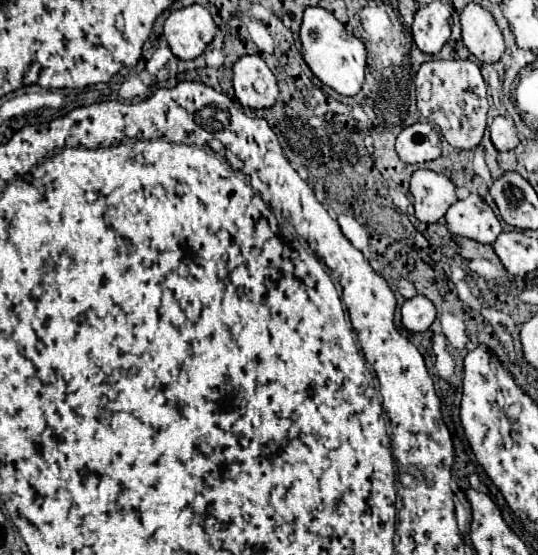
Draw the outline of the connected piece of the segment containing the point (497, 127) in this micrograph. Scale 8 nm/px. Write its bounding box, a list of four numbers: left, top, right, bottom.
[489,117,519,151]

